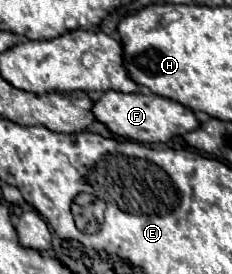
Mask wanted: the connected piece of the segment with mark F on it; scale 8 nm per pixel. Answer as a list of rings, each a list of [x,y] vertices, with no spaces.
[[[105,92],[103,98],[99,98],[93,106],[93,114],[99,122],[103,122],[113,134],[119,134],[129,140],[137,140],[143,144],[155,144],[155,142],[167,142],[173,136],[185,136],[193,132],[193,128],[199,128],[199,120],[195,112],[175,100],[157,96],[157,94],[123,94],[123,92]]]

